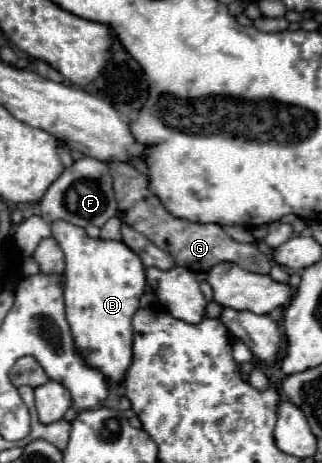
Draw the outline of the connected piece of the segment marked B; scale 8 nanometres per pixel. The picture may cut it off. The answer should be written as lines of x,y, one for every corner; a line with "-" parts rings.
63,220
51,228
65,254
65,312
73,342
87,366
97,368
111,384
121,384
133,358
131,318
145,292
145,266
123,242
89,238
83,228

